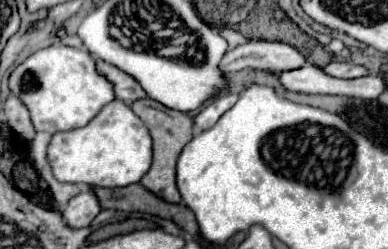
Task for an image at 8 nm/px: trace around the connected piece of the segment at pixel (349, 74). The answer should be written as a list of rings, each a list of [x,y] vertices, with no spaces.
[[[330,61],[324,67],[324,73],[332,75],[332,77],[342,77],[342,79],[354,79],[354,77],[368,75],[368,71],[364,67],[354,65],[352,61]]]

